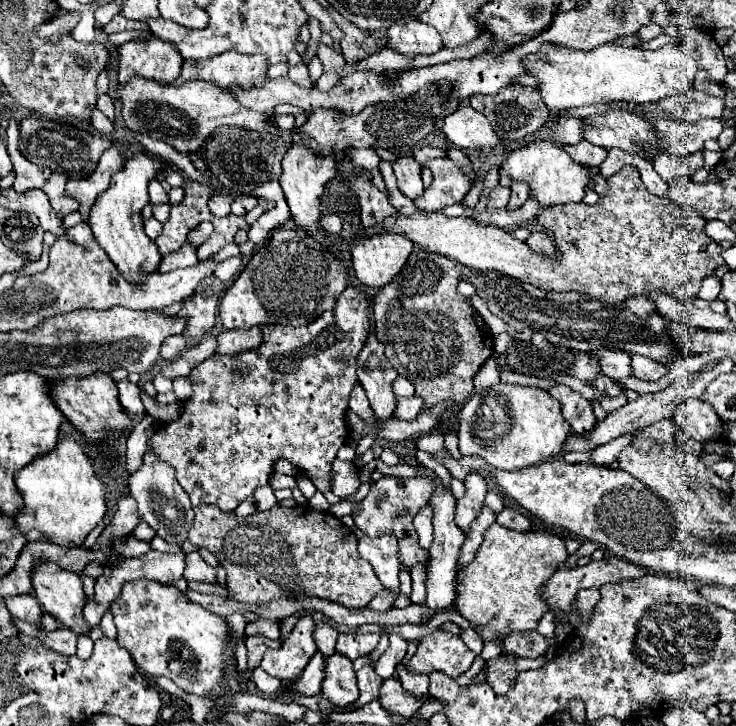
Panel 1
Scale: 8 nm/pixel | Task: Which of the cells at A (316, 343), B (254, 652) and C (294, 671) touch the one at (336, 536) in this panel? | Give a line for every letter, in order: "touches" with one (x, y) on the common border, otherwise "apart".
A: touches (214, 505)
B: apart
C: apart

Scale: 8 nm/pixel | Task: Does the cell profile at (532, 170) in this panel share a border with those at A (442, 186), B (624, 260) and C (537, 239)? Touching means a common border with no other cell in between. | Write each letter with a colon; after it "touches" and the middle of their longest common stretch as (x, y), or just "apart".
A: apart
B: touches (561, 204)
C: apart

